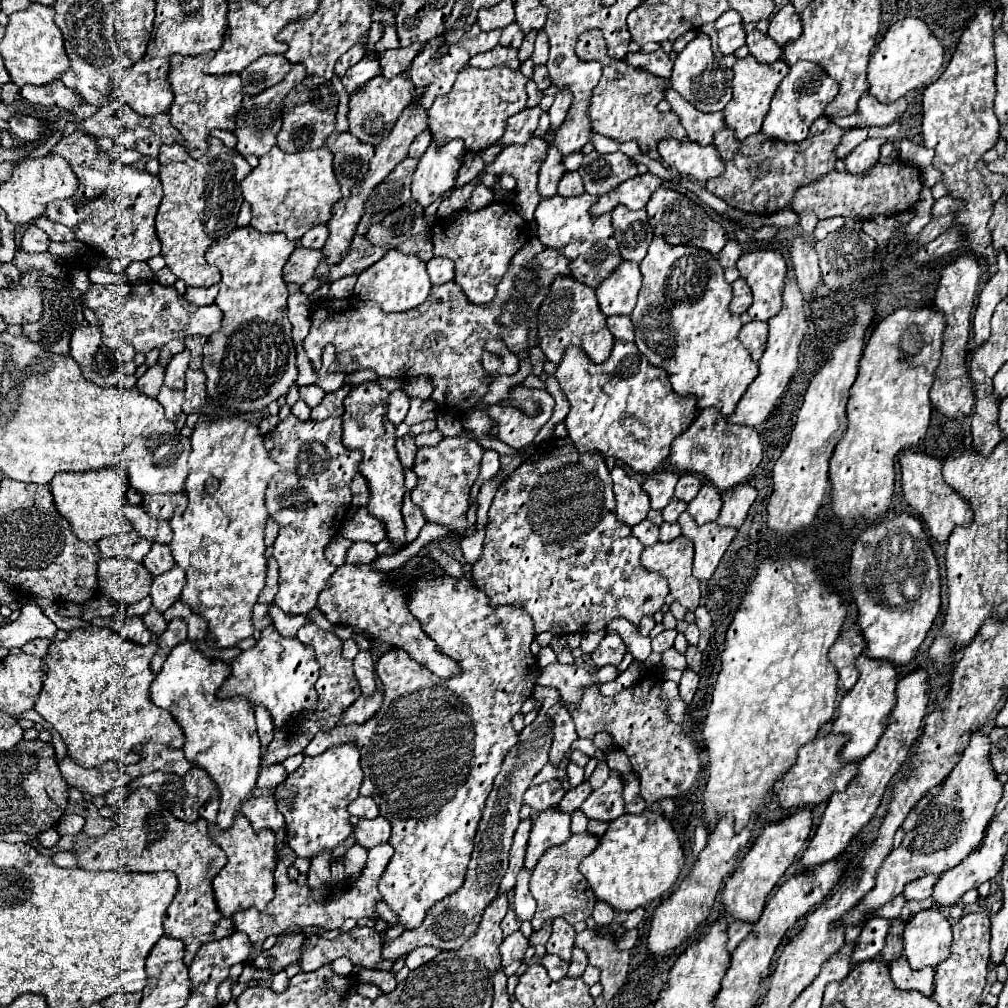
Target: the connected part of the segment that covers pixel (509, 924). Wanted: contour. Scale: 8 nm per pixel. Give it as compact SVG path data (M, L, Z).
M510 909L510 911L506 913L506 917L502 919L500 927L502 927L504 937L508 937L508 935L512 935L514 931L518 931L518 929L520 929L520 923L516 921L516 915L514 915L514 911L512 911L512 909Z

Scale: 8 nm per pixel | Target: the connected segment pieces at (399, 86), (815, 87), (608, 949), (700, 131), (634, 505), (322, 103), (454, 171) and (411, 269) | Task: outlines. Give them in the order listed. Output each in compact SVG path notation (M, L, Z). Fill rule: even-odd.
M378 75L370 79L364 87L350 93L350 105L348 105L350 129L348 131L354 137L358 137L362 143L378 145L384 137L390 135L400 113L412 103L412 99L414 99L414 83L408 77L396 75L392 79L386 79L384 75Z
M798 61L796 65L790 67L790 73L784 77L784 81L780 83L774 99L772 99L772 105L770 105L770 111L764 119L764 125L762 125L762 131L772 137L772 139L778 139L778 141L784 141L784 143L800 143L808 137L808 129L810 125L824 115L824 109L826 105L838 95L838 81L836 79L830 79L828 73L818 65L818 63L812 63L812 61Z
M584 929L576 935L576 947L582 947L588 953L590 965L602 969L600 983L604 987L604 999L612 1001L612 997L622 989L630 971L630 951L620 951L616 941L610 937L596 935L594 929Z
M674 89L666 91L666 101L672 105L672 111L680 117L688 137L698 145L710 145L714 133L726 127L722 113L702 113Z
M614 467L610 471L614 481L614 495L616 495L616 515L618 521L626 525L638 525L646 519L650 511L650 499L642 491L636 479L630 479L622 467Z
M306 77L286 97L284 123L282 123L282 131L278 133L278 147L286 153L322 147L326 137L336 127L336 111L338 111L338 97L336 97L332 85L322 77Z
M434 141L420 157L418 169L412 177L412 199L422 207L434 203L444 191L452 189L462 165L464 149L462 141L450 141L446 147L438 147Z
M392 249L378 263L374 263L372 267L364 269L358 275L354 297L376 301L382 305L382 309L386 313L408 311L408 309L414 309L426 301L430 287L432 287L432 283L430 283L428 271L426 271L426 263L414 255L404 255L402 251Z

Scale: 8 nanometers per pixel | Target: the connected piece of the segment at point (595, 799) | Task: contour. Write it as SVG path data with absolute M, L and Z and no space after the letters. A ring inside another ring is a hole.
M610 771L608 781L592 791L592 795L582 803L580 811L588 819L596 821L614 821L624 813L624 799L622 799L622 781L616 771Z

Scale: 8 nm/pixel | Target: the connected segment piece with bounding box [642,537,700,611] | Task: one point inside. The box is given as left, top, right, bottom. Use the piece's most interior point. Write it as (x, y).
(674, 560)

